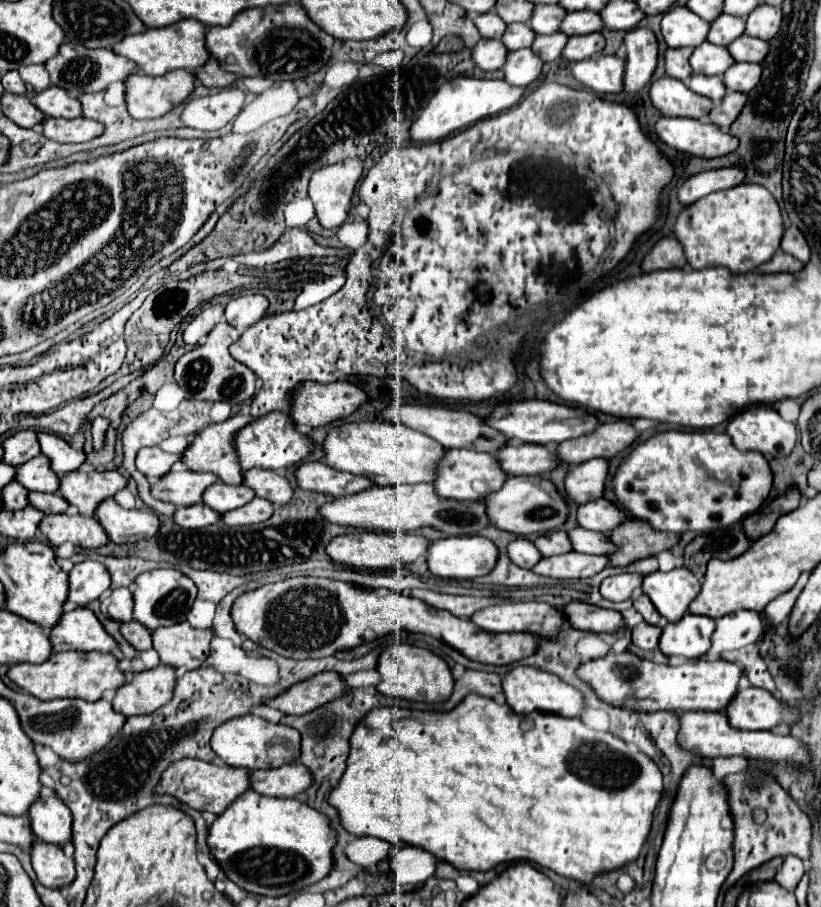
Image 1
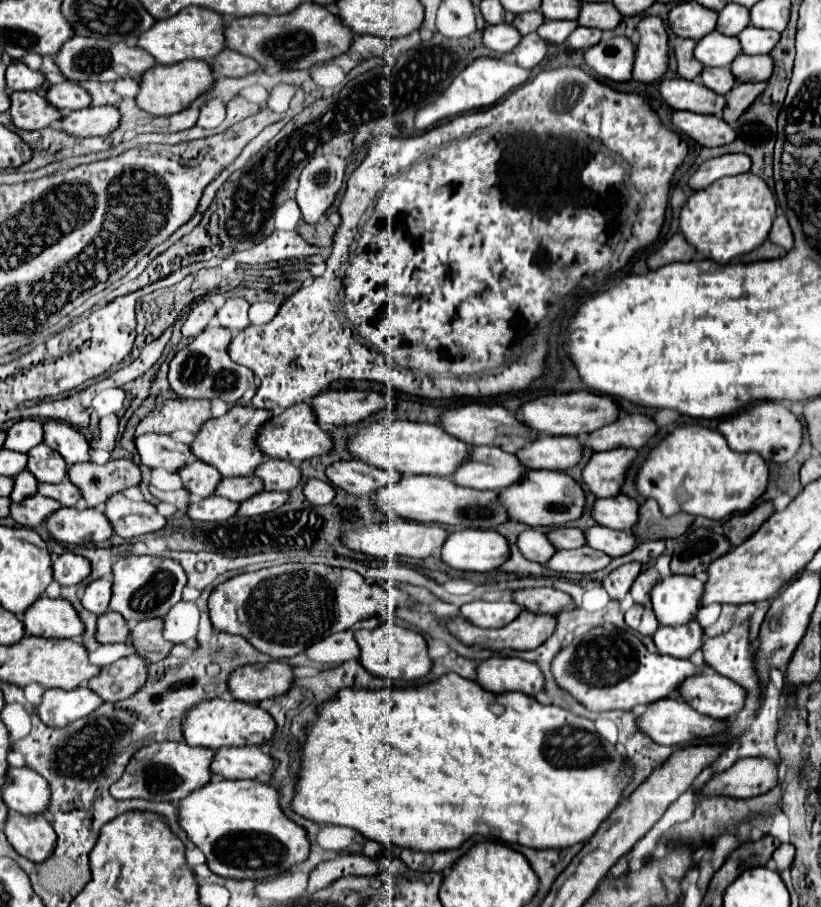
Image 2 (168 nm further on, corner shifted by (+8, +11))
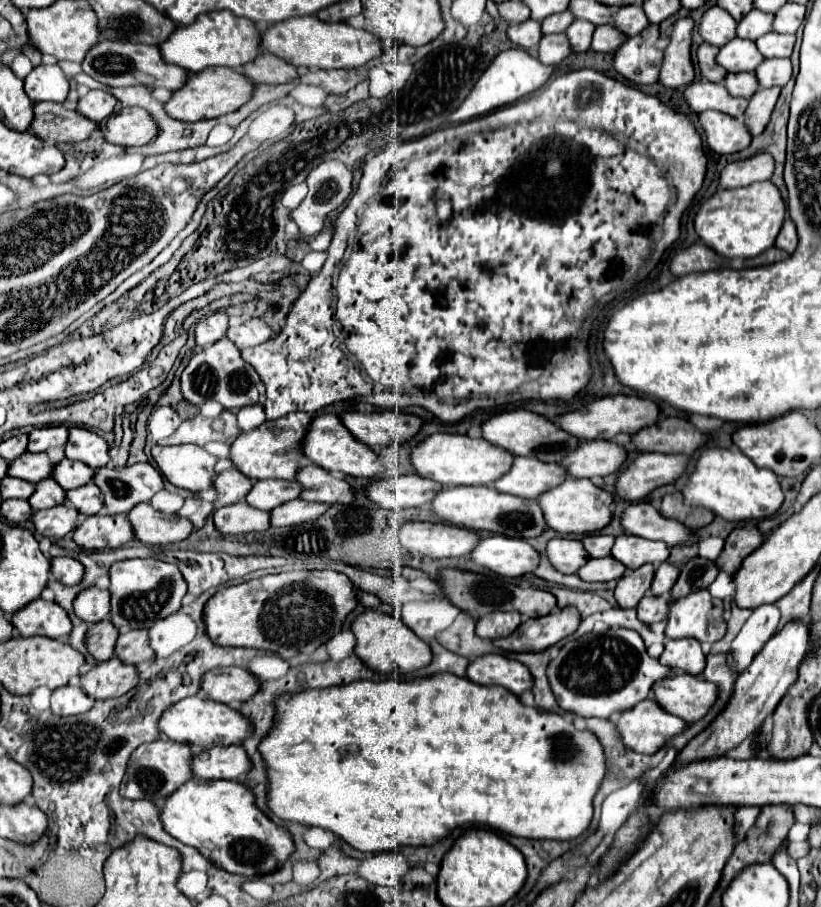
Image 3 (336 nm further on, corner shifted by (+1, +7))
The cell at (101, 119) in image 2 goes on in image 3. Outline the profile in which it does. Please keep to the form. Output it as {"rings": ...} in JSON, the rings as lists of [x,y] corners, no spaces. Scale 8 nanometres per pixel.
{"rings":[[[141,107],[119,109],[101,121],[101,133],[105,141],[117,143],[123,147],[141,147],[151,143],[157,135],[155,119]]]}

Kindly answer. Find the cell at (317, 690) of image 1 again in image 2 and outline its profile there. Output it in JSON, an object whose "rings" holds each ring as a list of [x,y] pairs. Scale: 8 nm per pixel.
{"rings":[[[270,661],[238,667],[230,679],[230,693],[246,703],[260,703],[264,699],[278,697],[280,693],[288,693],[294,685],[296,677],[292,665],[286,661]]]}

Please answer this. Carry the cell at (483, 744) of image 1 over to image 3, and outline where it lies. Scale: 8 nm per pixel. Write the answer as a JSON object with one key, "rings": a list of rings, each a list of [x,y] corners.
{"rings":[[[439,673],[435,677],[415,677],[411,681],[385,679],[385,681],[353,681],[327,689],[307,689],[299,693],[281,693],[275,699],[275,721],[271,731],[261,739],[259,753],[267,767],[267,805],[283,821],[313,825],[333,831],[341,841],[363,853],[395,851],[405,845],[433,845],[451,833],[455,827],[485,825],[503,835],[517,835],[527,839],[573,839],[587,831],[593,817],[593,797],[605,775],[605,755],[597,737],[583,729],[575,729],[573,721],[563,715],[525,707],[511,691],[503,687],[483,687],[465,677],[451,677]]]}

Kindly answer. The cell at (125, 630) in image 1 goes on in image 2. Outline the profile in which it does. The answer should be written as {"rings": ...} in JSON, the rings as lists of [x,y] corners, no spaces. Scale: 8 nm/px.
{"rings":[[[108,611],[98,617],[96,639],[100,643],[124,643],[124,641],[128,641],[128,633],[130,633],[130,627],[124,621],[124,617],[120,617],[120,613]]]}

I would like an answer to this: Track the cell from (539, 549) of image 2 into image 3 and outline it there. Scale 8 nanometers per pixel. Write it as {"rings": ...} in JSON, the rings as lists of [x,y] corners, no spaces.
{"rings":[[[551,539],[547,545],[547,557],[561,573],[577,573],[577,569],[591,559],[587,557],[583,543],[577,539]]]}

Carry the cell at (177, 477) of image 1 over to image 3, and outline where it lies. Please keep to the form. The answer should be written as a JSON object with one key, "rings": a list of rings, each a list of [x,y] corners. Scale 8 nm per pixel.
{"rings":[[[223,471],[215,477],[215,489],[219,493],[217,507],[245,501],[245,495],[251,491],[253,481],[247,479],[241,471]]]}

